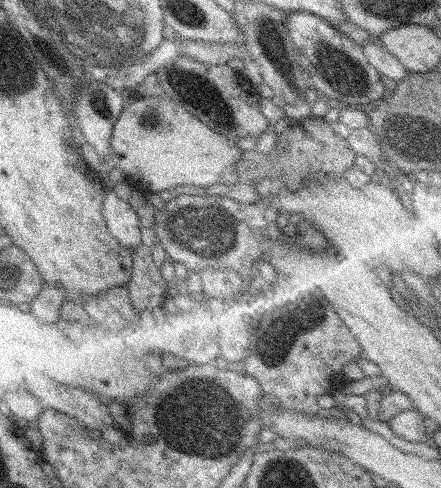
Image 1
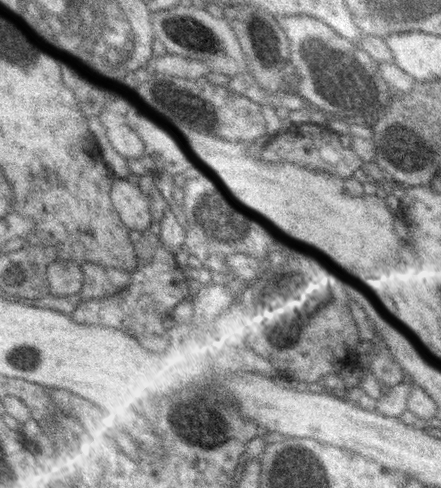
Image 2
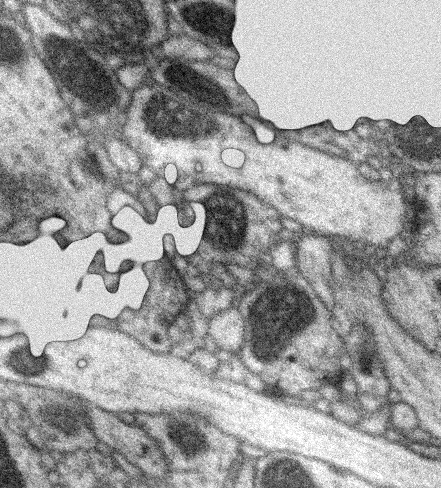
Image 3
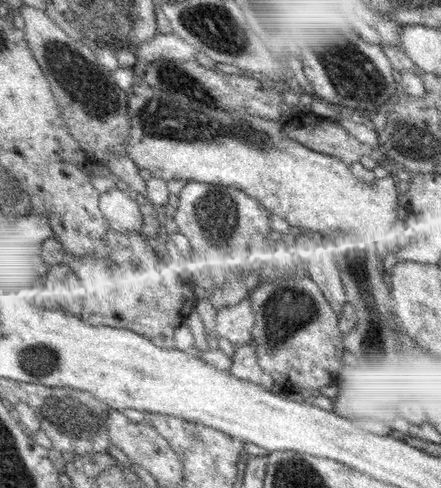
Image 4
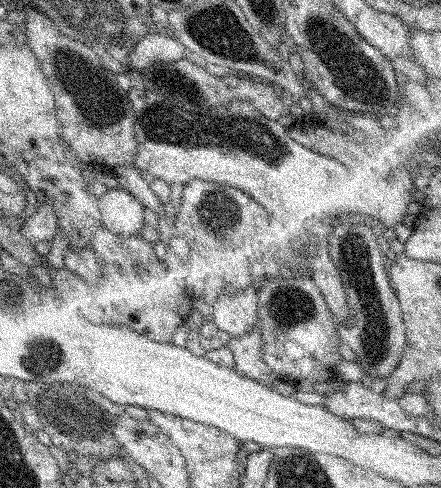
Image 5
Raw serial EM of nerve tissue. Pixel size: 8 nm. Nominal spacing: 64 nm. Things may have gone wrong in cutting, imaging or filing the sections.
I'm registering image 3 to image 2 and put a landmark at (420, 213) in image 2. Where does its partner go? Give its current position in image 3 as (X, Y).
(433, 200)

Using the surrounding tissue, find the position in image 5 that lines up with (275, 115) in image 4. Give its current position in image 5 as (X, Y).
(275, 118)

